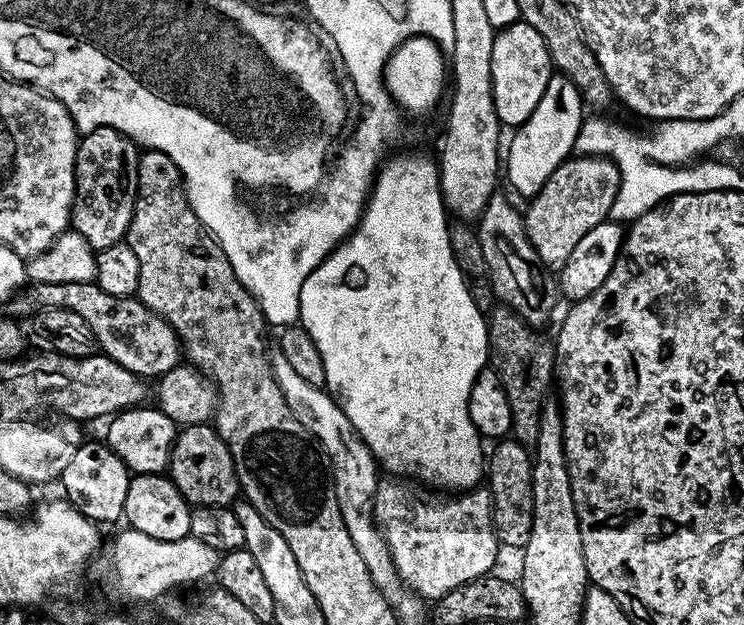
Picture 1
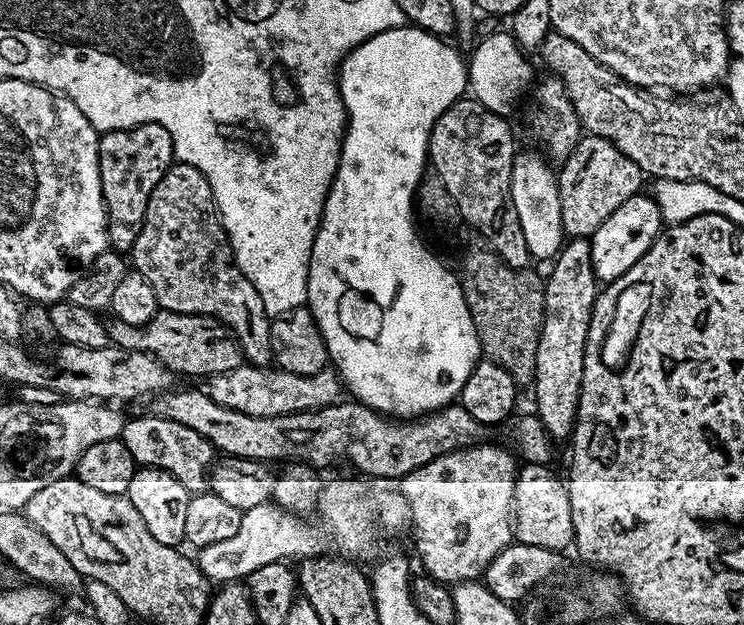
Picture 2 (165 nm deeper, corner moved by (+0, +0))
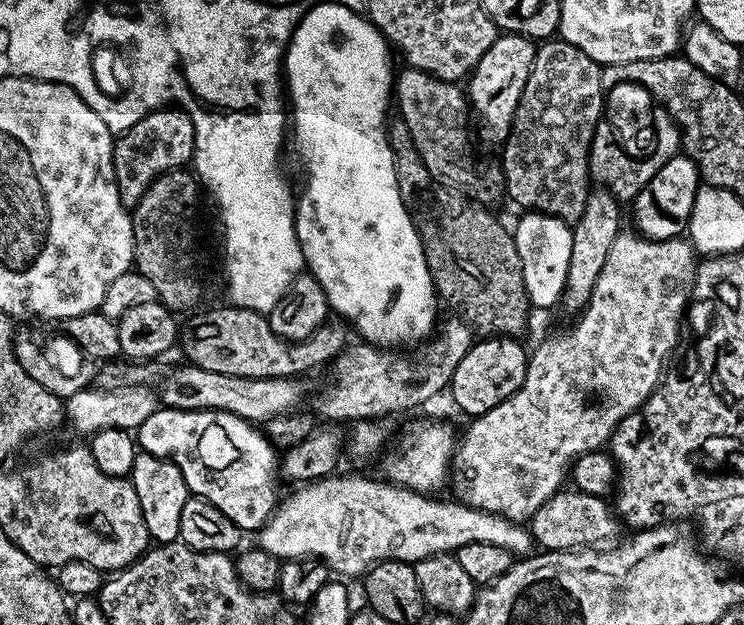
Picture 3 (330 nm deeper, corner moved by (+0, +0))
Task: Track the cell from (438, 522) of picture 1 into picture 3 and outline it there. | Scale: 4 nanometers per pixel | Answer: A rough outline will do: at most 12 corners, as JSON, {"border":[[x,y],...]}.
{"border":[[621,231],[576,325],[475,417],[455,499],[531,521],[660,387],[687,239]]}

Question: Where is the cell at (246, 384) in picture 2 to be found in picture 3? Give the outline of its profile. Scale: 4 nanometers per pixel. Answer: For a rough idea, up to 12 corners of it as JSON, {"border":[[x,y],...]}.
{"border":[[459,318],[421,352],[349,343],[317,398],[328,422],[408,412],[474,343]]}

